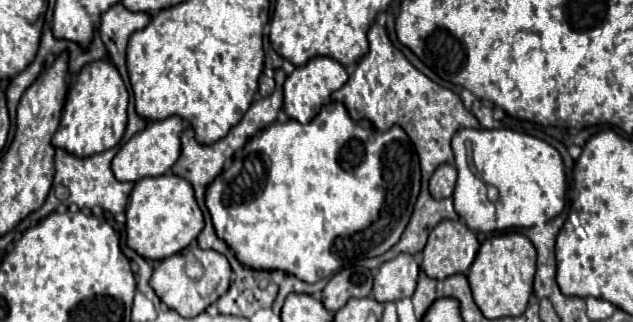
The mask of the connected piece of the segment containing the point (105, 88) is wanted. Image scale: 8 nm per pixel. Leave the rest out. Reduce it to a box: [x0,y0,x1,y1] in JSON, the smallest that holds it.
[52,61,128,157]

